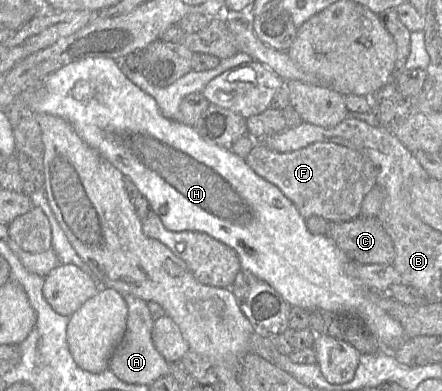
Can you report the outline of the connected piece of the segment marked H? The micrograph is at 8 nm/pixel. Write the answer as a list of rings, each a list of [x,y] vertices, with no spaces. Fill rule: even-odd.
[[[96,57],[96,58],[85,58],[79,61],[72,62],[70,64],[65,65],[64,67],[58,69],[56,72],[50,74],[44,81],[44,83],[35,89],[29,89],[25,90],[24,92],[20,93],[22,99],[27,103],[29,108],[36,114],[36,113],[44,113],[44,114],[50,114],[54,116],[58,116],[60,118],[63,118],[66,120],[68,123],[71,124],[71,126],[74,128],[76,133],[91,147],[96,149],[101,153],[102,156],[104,156],[109,162],[111,162],[118,170],[122,172],[122,174],[130,178],[138,187],[141,195],[145,196],[147,200],[150,202],[154,212],[161,218],[162,223],[164,226],[171,231],[176,231],[176,232],[181,232],[181,231],[197,231],[197,232],[204,232],[208,234],[209,236],[221,241],[222,243],[226,244],[230,248],[236,251],[239,259],[240,259],[240,264],[241,264],[241,271],[246,271],[250,272],[254,276],[256,276],[258,279],[266,282],[269,284],[275,291],[277,291],[282,298],[292,307],[292,306],[297,306],[300,307],[308,312],[312,311],[326,311],[326,312],[332,312],[332,313],[345,313],[345,314],[350,314],[353,316],[358,317],[361,319],[369,328],[369,330],[383,343],[385,344],[386,348],[389,350],[389,352],[394,353],[398,348],[400,348],[407,340],[407,336],[405,335],[404,329],[402,325],[399,323],[398,320],[390,316],[387,312],[385,312],[379,305],[378,305],[378,295],[382,295],[385,293],[379,293],[376,291],[370,290],[367,286],[365,286],[361,281],[358,279],[355,279],[351,276],[349,276],[346,273],[346,265],[350,262],[350,258],[348,255],[342,251],[334,242],[331,240],[327,235],[315,235],[312,234],[308,231],[307,226],[306,226],[306,219],[299,213],[295,205],[292,203],[291,200],[289,200],[282,192],[281,190],[275,186],[274,184],[270,183],[269,181],[265,180],[264,178],[260,177],[258,174],[255,173],[255,171],[247,164],[246,160],[244,158],[239,157],[235,153],[232,152],[232,150],[223,148],[217,145],[210,144],[206,142],[195,130],[193,126],[188,126],[183,123],[180,123],[178,121],[166,118],[162,115],[156,101],[146,94],[144,91],[142,91],[139,87],[137,87],[134,83],[132,83],[124,74],[123,71],[121,70],[119,64],[117,61],[109,59],[109,58],[104,58],[104,57]]]

